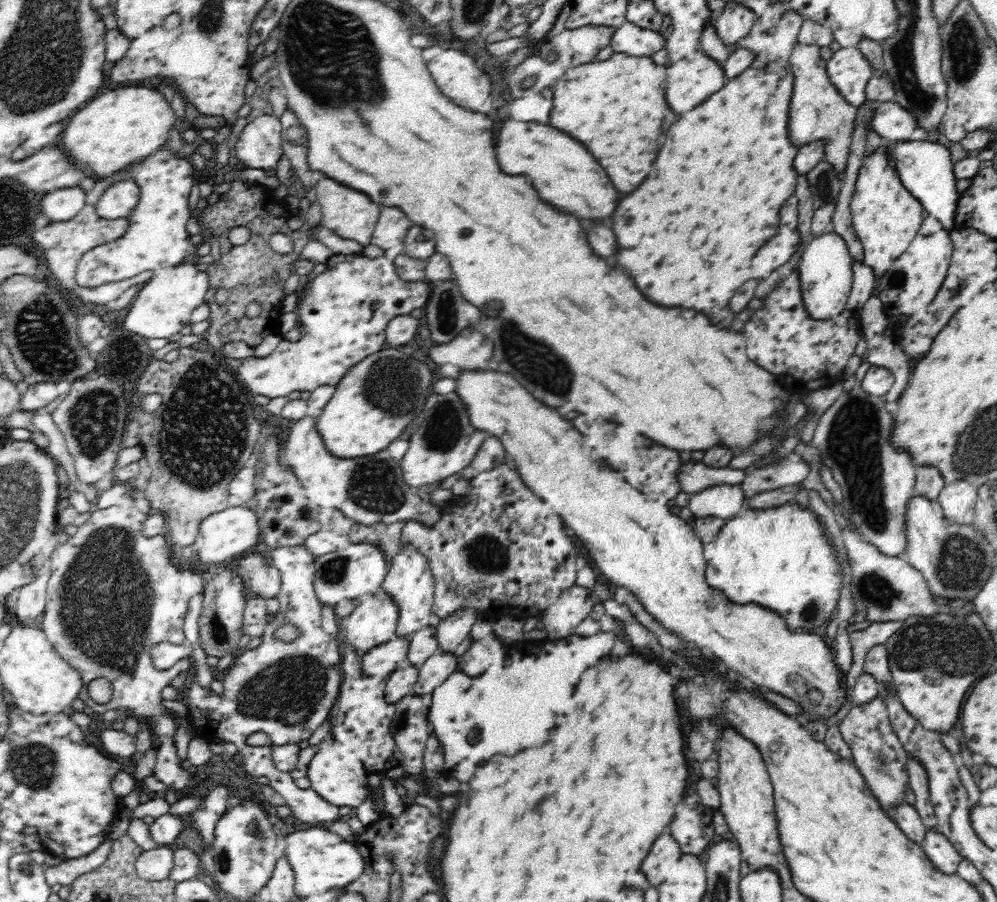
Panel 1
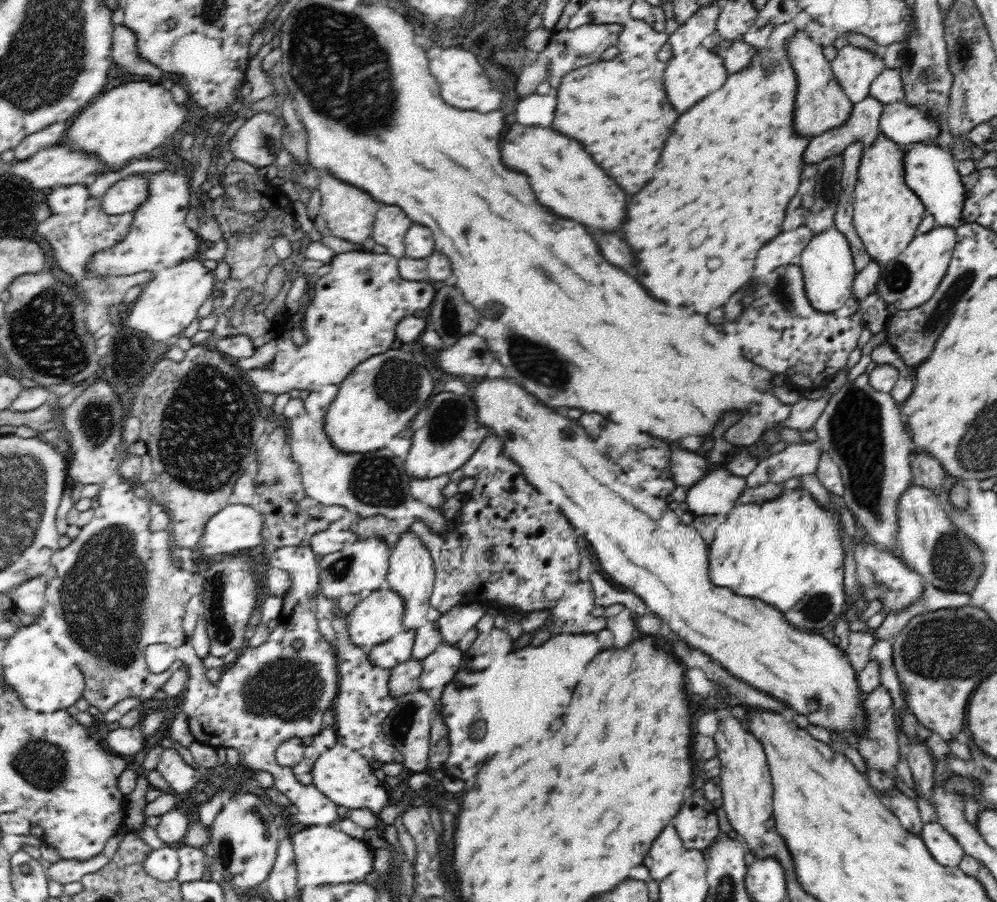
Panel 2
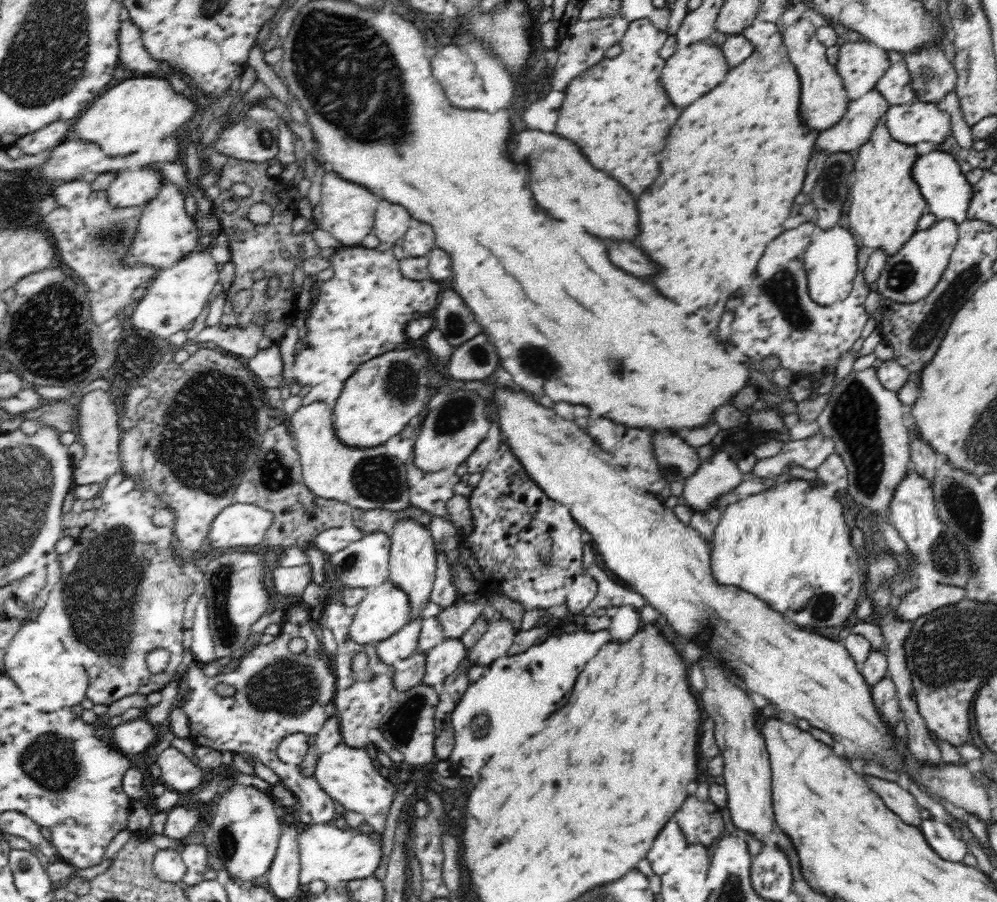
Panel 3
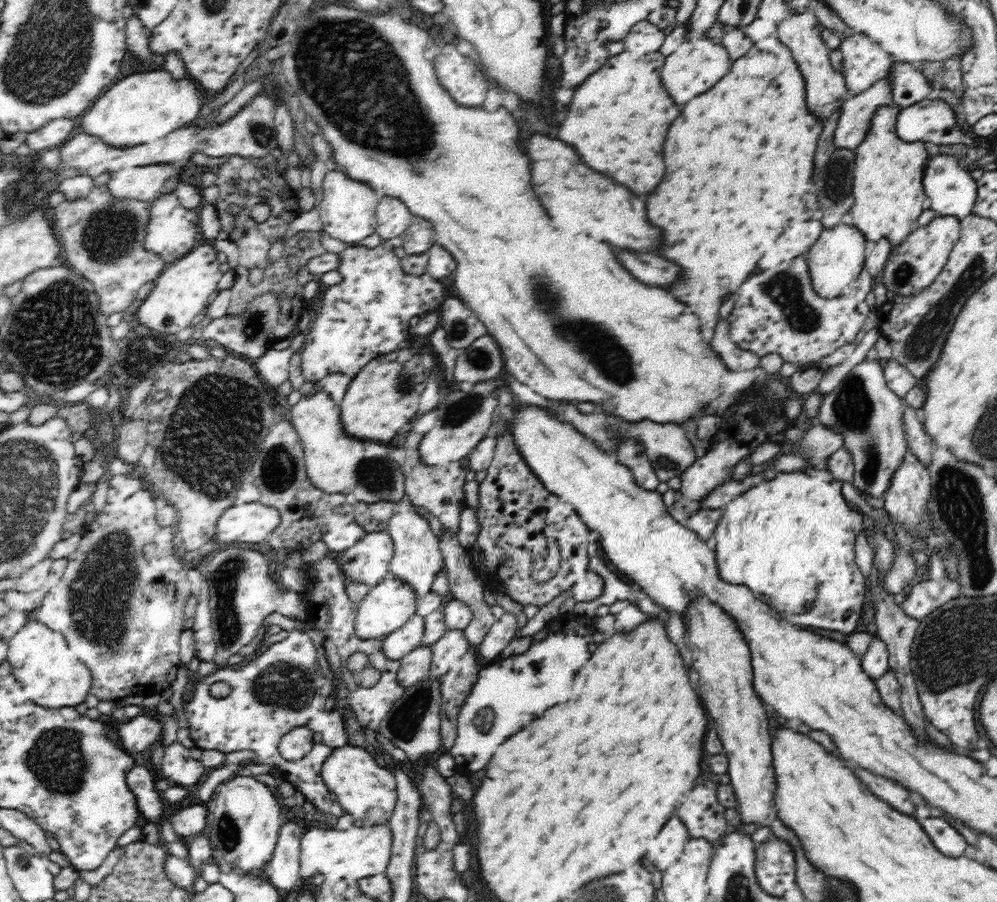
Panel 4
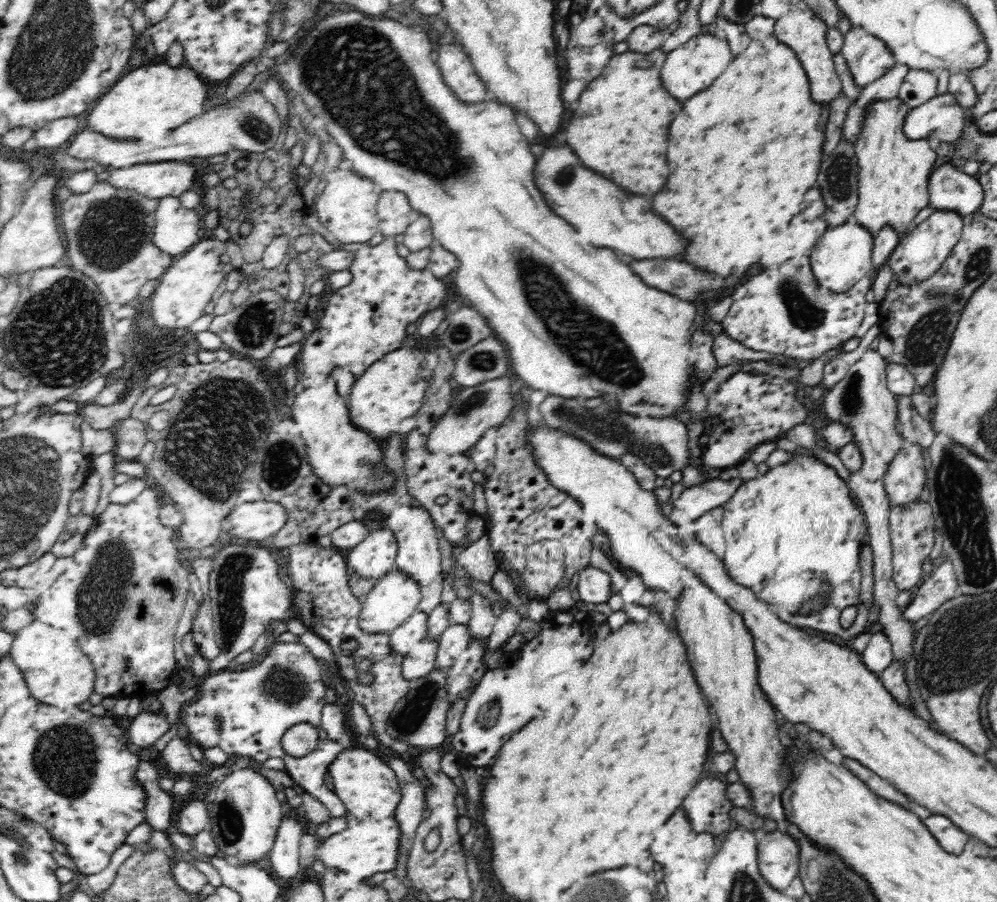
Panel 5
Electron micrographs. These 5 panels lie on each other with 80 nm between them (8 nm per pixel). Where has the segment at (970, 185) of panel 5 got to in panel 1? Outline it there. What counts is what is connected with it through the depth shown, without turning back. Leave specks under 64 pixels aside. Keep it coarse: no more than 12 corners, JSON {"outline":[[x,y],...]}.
{"outline":[[932,140],[890,141],[888,163],[926,216],[955,226],[950,151]]}

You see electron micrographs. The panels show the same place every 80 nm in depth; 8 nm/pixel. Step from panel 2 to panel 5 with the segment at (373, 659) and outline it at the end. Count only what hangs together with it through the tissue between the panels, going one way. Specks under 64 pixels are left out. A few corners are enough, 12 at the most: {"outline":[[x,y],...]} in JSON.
{"outline":[[414,612],[389,633],[394,653],[404,656],[427,638],[428,615]]}

